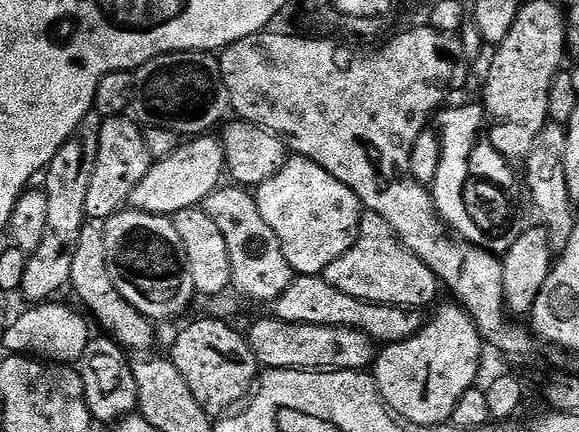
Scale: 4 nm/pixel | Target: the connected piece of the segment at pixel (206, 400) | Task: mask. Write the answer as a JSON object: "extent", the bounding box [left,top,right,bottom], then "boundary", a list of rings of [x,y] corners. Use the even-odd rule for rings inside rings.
{"extent":[169,317,261,416],"boundary":[[[202,317],[189,323],[176,336],[169,357],[177,372],[185,376],[185,384],[189,384],[189,392],[193,392],[197,404],[209,415],[223,416],[230,411],[227,410],[230,406],[238,407],[252,393],[261,367],[242,333],[227,326],[231,324],[226,321]]]}

